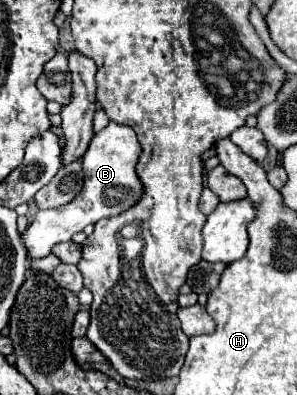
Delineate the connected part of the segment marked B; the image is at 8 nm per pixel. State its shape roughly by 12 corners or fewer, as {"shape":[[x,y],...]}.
{"shape":[[108,123],[82,157],[84,187],[20,231],[30,259],[142,199],[140,143]]}

